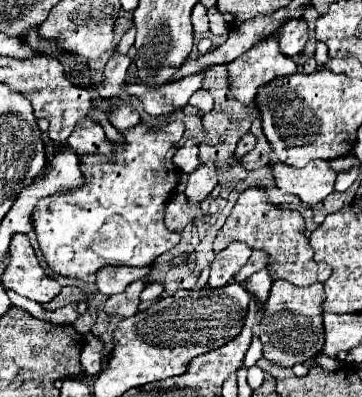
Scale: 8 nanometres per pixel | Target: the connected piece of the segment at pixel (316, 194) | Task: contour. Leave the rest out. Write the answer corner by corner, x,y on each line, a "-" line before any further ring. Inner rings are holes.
313,160
305,168
285,166
281,162
273,164
275,182
281,192
289,192
299,196
305,204
315,206
323,198
333,192
335,184
335,170
331,170
329,162

